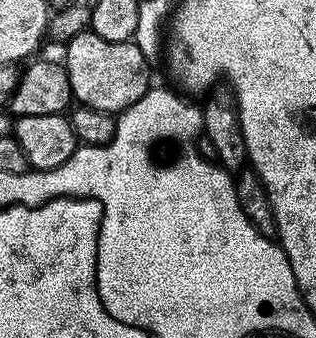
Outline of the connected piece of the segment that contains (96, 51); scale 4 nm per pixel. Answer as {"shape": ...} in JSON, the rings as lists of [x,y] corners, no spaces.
{"shape":[[[83,30],[65,45],[64,67],[68,74],[71,97],[81,107],[100,110],[111,114],[121,114],[151,87],[148,58],[138,49],[138,45],[124,42],[104,42],[95,32]]]}

